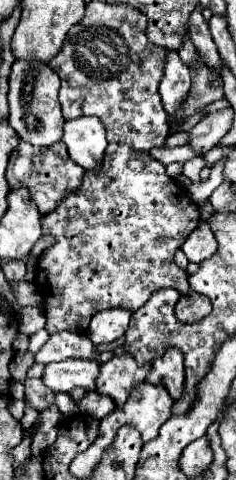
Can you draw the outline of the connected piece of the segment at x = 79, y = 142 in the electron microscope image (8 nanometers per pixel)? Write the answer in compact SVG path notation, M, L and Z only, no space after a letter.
M81 116L65 120L63 138L73 162L85 170L97 170L101 166L103 152L107 148L105 128L95 116Z

